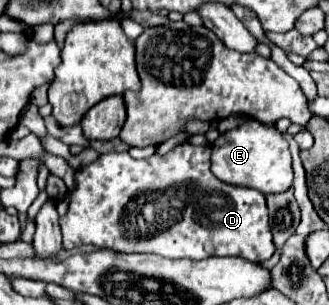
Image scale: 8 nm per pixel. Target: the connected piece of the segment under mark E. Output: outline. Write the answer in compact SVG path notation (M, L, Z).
M249 119L243 125L223 133L213 143L211 171L223 183L237 185L237 187L251 187L261 191L263 195L283 193L291 187L293 181L291 153L281 131L275 125L265 125L255 119Z

